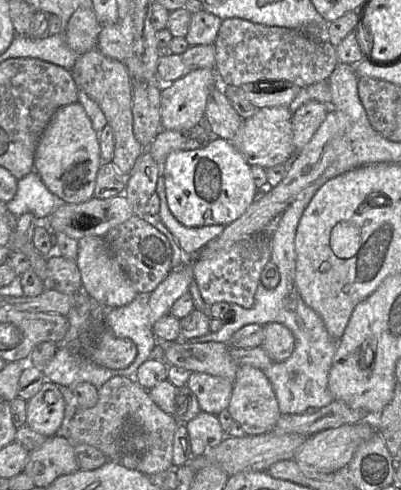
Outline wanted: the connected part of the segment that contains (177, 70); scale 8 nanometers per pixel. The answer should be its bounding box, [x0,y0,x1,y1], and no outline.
[157,44,215,85]

